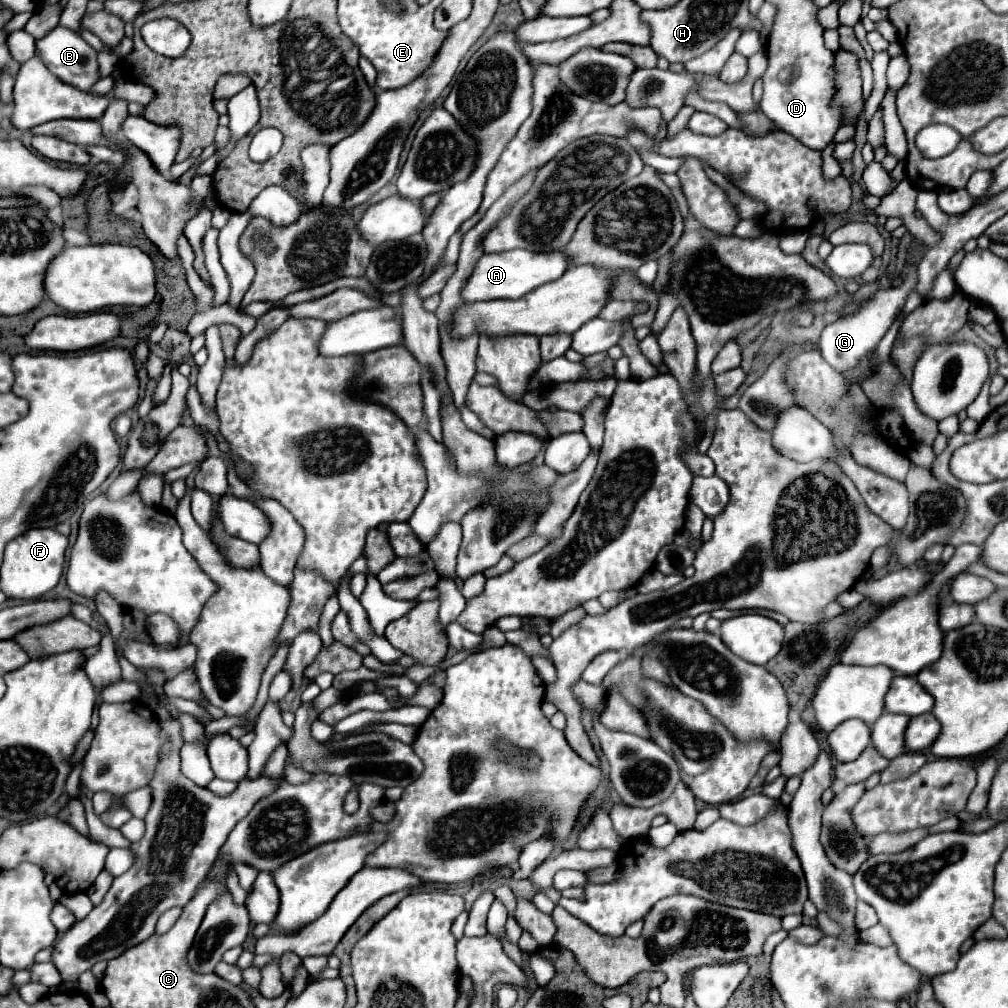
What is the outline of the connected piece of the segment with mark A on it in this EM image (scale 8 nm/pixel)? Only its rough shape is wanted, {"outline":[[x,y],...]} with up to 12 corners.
{"outline":[[565,252],[483,254],[465,302],[515,300],[563,276]]}

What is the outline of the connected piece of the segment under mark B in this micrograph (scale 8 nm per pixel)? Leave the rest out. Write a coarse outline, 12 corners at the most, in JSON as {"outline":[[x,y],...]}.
{"outline":[[57,26],[37,40],[45,66],[91,92],[101,78],[97,50]]}

